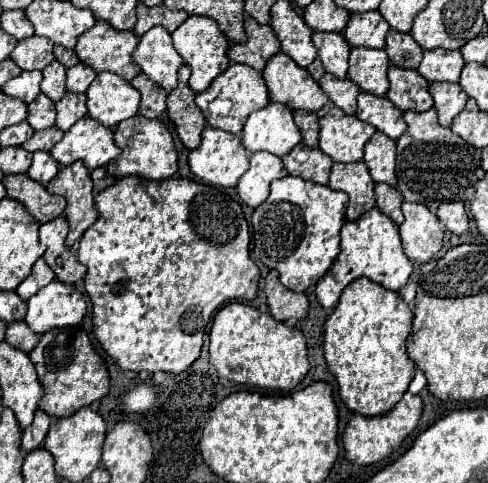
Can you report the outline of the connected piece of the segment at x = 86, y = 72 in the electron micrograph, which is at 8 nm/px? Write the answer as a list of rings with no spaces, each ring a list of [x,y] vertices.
[[[83,62],[73,68],[67,68],[67,90],[69,92],[85,92],[89,84],[95,80],[95,70]]]

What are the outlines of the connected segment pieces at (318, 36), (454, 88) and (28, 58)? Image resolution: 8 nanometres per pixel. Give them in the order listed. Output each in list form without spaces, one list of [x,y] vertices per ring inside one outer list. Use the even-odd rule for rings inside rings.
[[[315,32],[313,34],[313,44],[319,50],[319,58],[323,62],[323,68],[337,76],[337,78],[347,78],[348,60],[349,60],[349,42],[345,40],[345,36],[339,32]]]
[[[433,82],[431,96],[435,100],[441,126],[451,126],[453,118],[465,108],[469,100],[469,96],[463,92],[459,84],[449,84],[449,82]]]
[[[31,36],[19,40],[11,58],[17,62],[21,70],[43,70],[47,64],[55,60],[53,56],[53,42],[41,36]]]

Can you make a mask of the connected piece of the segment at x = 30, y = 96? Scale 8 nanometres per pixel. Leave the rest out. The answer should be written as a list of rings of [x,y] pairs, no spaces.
[[[21,72],[19,76],[11,78],[1,90],[9,96],[15,96],[15,98],[21,98],[23,102],[33,102],[35,96],[41,92],[39,86],[41,86],[41,78],[43,74],[41,72]]]

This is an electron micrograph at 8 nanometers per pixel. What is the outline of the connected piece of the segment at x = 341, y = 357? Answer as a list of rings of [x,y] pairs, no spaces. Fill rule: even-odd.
[[[367,278],[353,280],[325,322],[325,360],[339,382],[339,396],[349,410],[365,416],[389,412],[407,392],[415,376],[415,362],[407,356],[405,342],[411,334],[413,310],[399,296]]]

